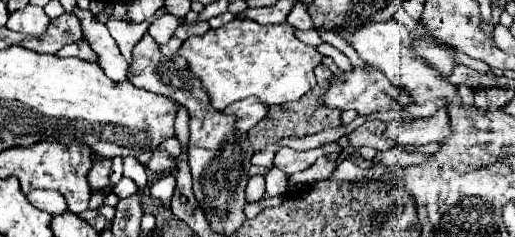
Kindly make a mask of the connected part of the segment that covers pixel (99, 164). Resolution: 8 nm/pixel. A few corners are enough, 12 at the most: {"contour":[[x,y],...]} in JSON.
{"contour":[[95,156],[87,172],[91,194],[111,194],[111,158]]}

